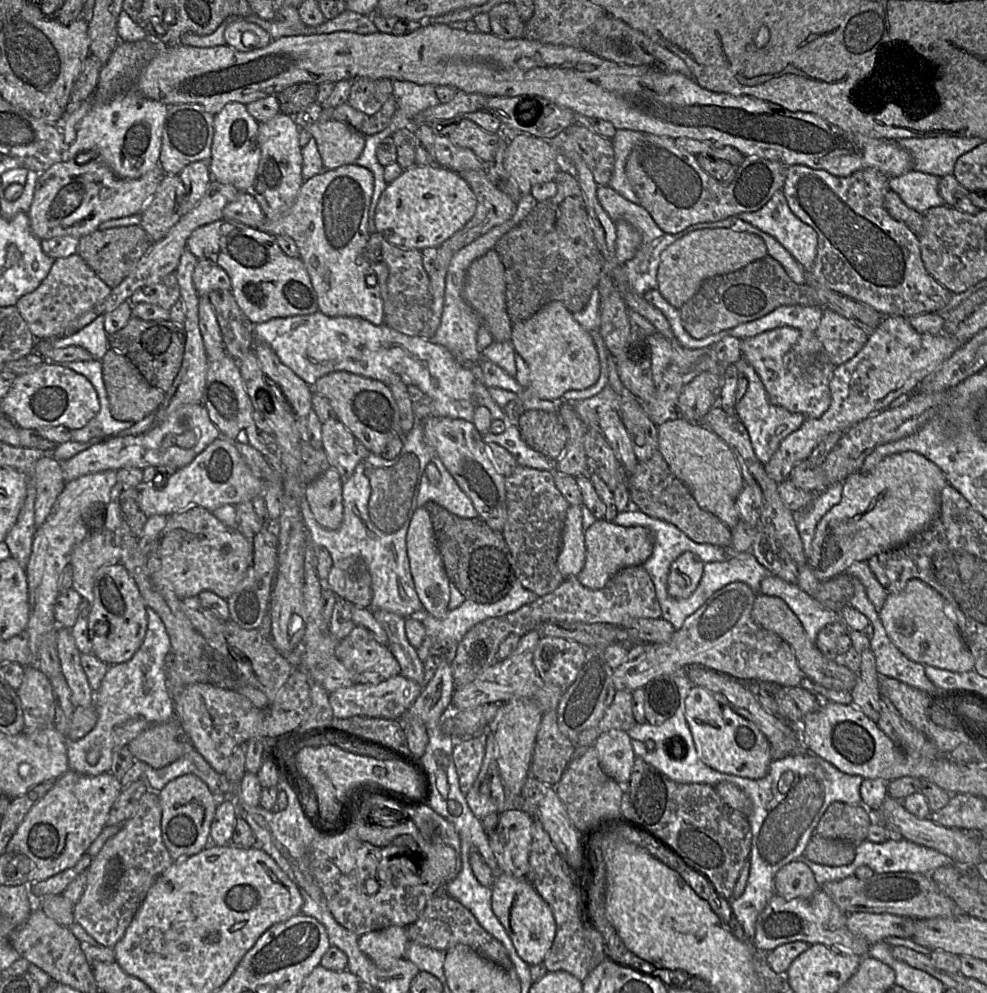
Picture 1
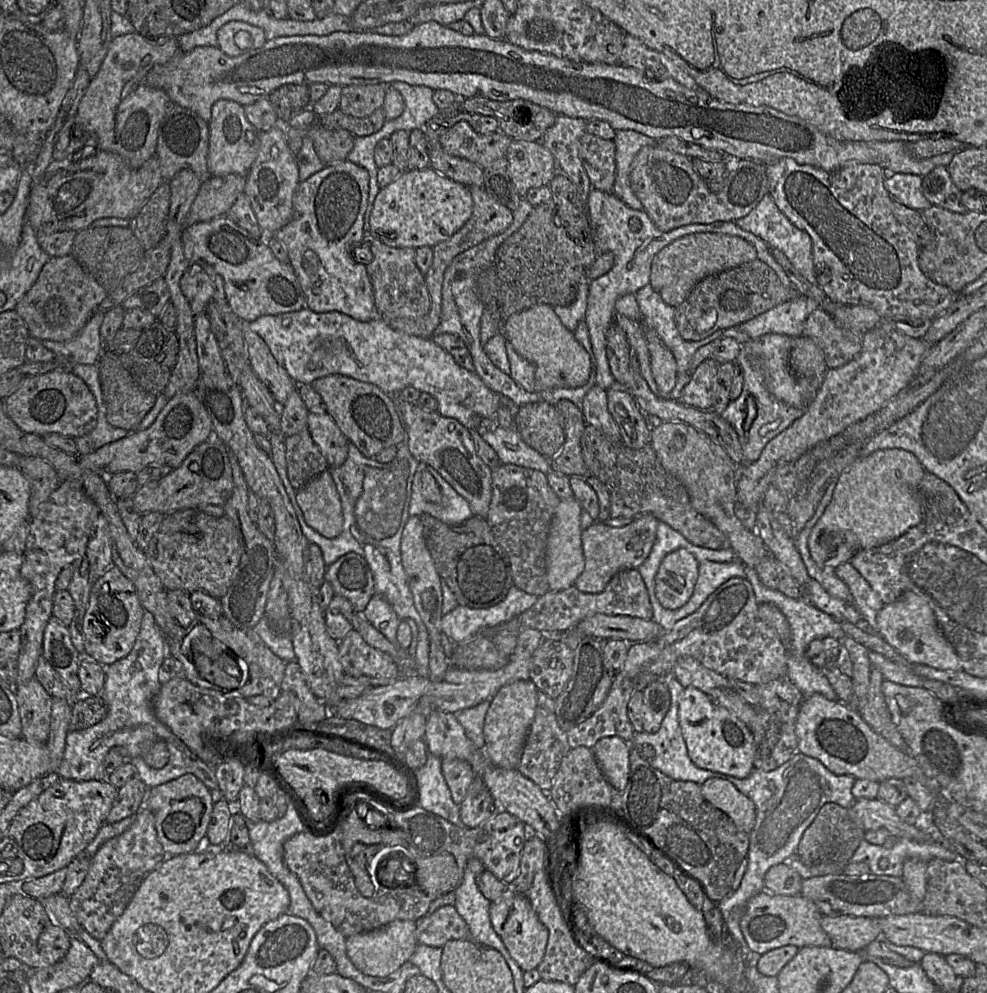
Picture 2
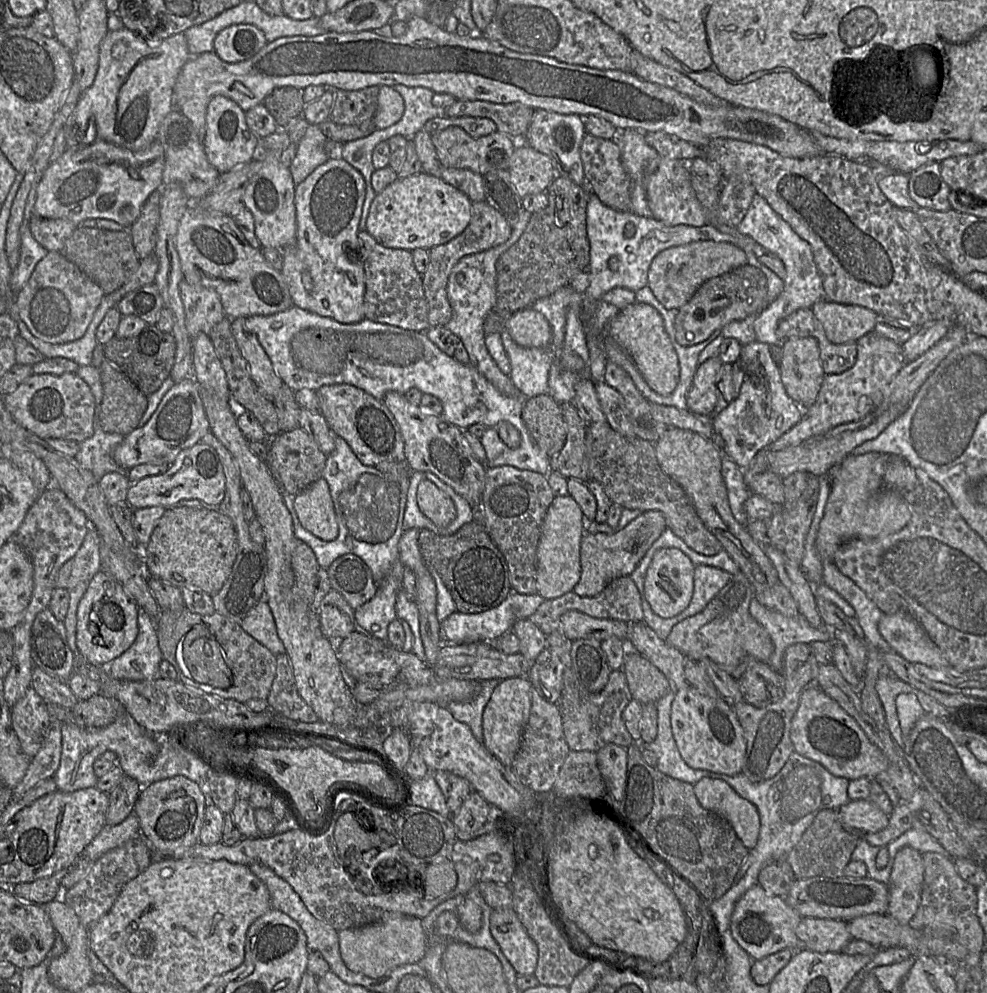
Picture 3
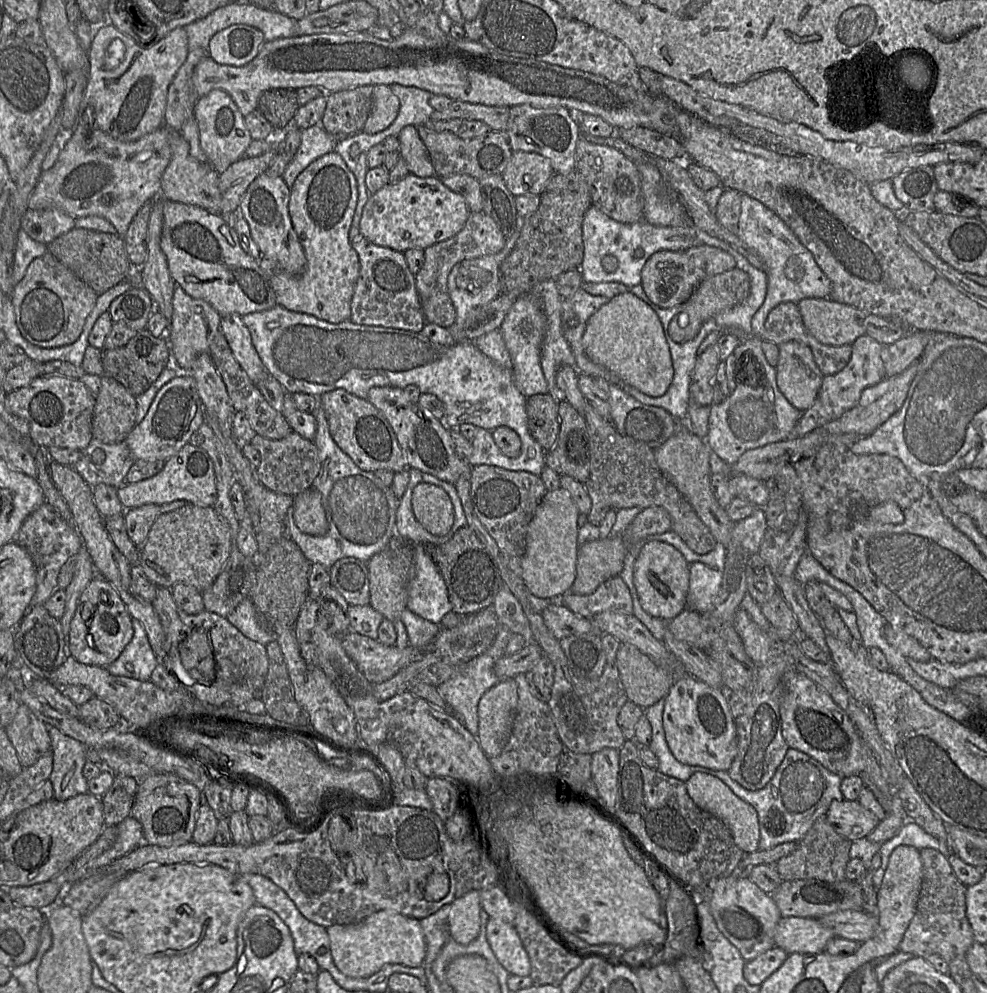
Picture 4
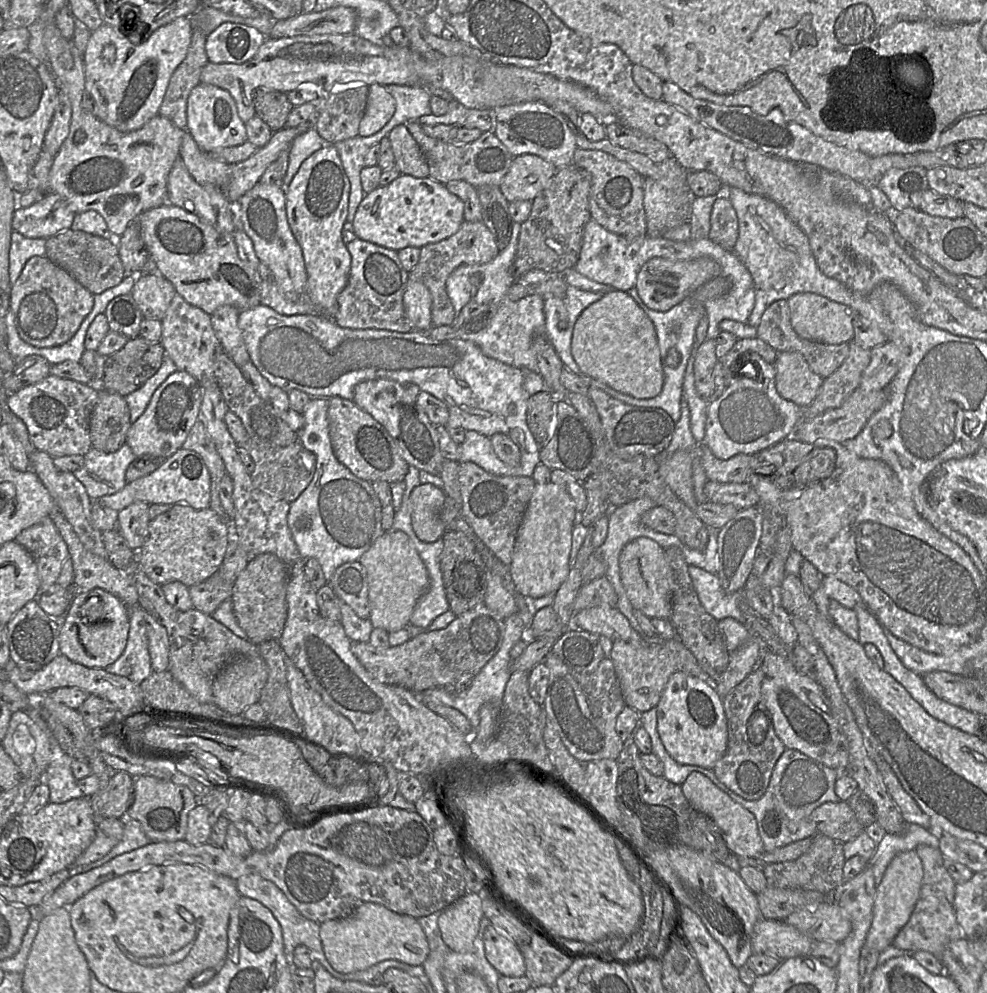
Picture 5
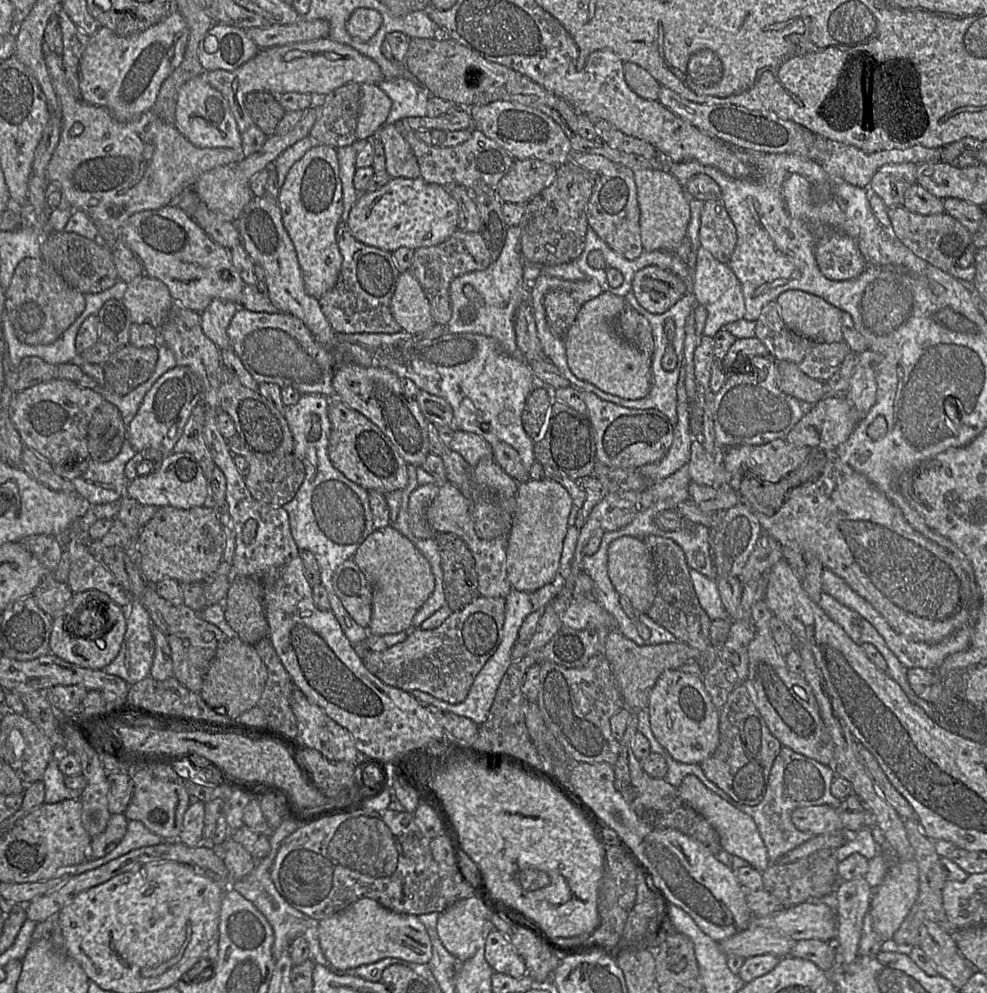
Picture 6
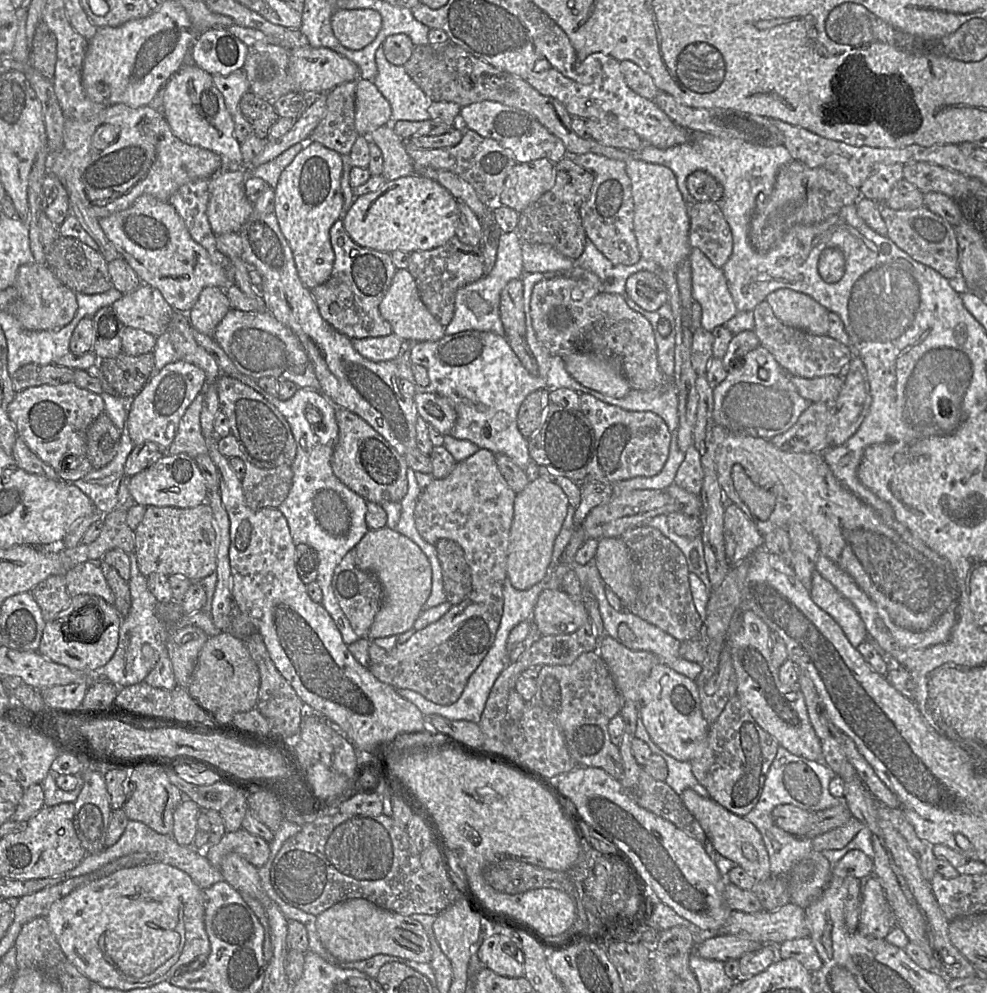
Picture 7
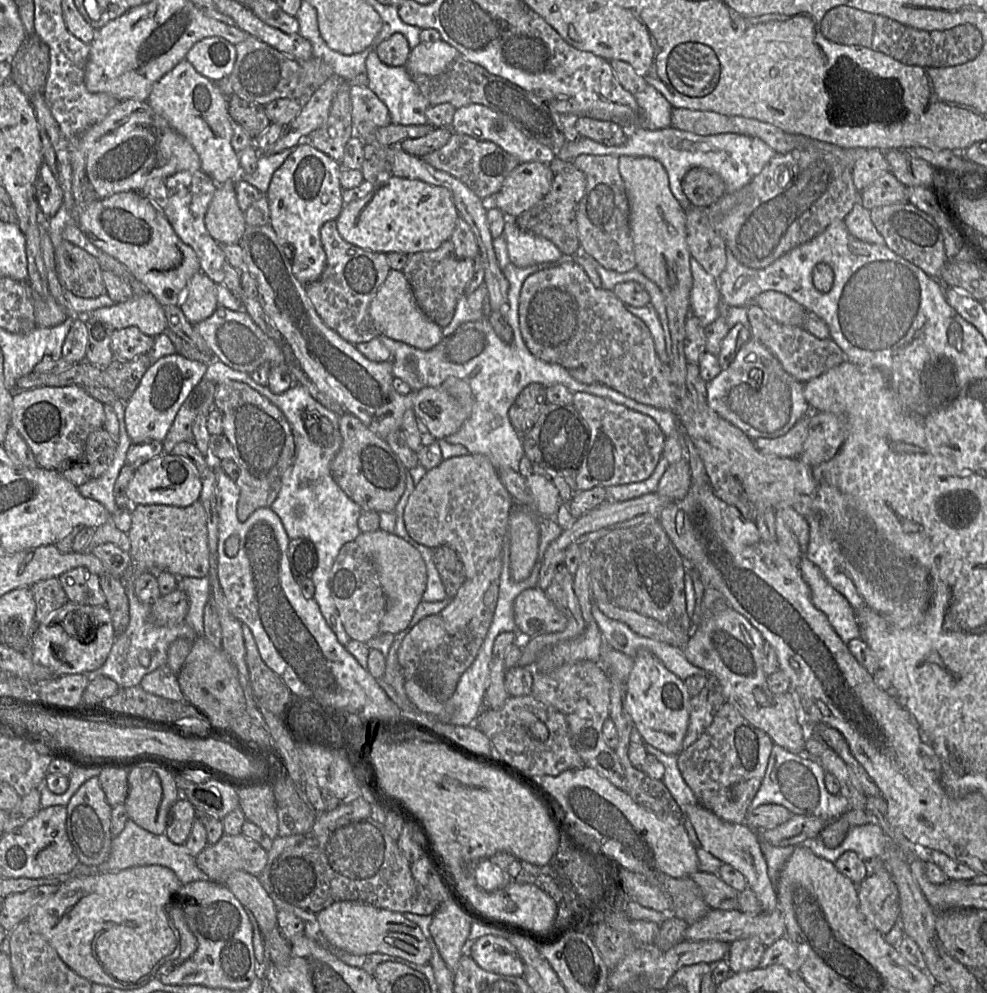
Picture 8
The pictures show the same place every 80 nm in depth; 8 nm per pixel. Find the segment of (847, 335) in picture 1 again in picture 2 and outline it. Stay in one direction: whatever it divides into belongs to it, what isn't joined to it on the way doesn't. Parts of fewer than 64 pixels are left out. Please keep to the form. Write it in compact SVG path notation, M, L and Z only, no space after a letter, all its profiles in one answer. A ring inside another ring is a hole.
M821 308L808 316L802 332L802 336L814 339L821 348L828 369L842 367L853 360L861 350L863 335L842 328Z

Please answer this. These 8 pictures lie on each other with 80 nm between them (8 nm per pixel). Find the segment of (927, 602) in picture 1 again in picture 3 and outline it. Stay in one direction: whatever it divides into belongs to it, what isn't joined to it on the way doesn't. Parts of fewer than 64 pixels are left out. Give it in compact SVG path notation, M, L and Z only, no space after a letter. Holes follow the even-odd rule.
M884 614L879 620L878 630L892 650L907 661L929 667L949 666L940 649L910 614Z

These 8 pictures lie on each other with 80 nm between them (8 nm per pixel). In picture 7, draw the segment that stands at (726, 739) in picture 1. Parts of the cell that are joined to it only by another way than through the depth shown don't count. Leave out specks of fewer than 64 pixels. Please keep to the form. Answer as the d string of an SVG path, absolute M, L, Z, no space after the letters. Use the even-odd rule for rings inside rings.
M664 663L656 664L639 687L638 713L652 741L672 758L690 762L704 753L710 725L703 717L699 687L694 680Z

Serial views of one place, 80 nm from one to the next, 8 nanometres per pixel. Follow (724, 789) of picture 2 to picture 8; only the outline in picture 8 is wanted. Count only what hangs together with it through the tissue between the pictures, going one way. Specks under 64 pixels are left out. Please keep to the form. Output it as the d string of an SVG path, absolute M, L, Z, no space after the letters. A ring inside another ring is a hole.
M699 803L686 807L686 817L691 821L701 847L723 864L734 867L744 875L748 888L755 893L760 902L761 913L769 914L777 909L776 890L768 875L767 861L757 831L751 829L745 823L726 822Z

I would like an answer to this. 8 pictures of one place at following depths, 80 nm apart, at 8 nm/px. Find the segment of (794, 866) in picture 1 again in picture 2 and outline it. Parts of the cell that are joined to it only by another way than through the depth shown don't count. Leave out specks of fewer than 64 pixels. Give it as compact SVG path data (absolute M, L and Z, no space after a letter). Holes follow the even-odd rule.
M787 861L769 868L764 876L764 889L777 895L799 895L803 880Z

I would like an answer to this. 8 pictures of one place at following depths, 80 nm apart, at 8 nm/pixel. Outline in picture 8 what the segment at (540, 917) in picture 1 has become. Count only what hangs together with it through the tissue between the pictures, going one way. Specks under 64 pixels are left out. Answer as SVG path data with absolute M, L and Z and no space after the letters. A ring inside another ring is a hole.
M496 935L478 938L470 948L470 956L484 970L507 976L523 976L524 964L513 944Z

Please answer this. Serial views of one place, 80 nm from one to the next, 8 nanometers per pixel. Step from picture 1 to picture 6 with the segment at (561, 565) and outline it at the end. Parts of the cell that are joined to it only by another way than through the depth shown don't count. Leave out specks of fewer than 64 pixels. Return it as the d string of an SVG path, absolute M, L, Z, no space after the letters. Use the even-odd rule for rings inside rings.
M528 480L518 485L506 559L507 576L515 590L533 593L553 582L559 572L572 506L570 494L557 482Z

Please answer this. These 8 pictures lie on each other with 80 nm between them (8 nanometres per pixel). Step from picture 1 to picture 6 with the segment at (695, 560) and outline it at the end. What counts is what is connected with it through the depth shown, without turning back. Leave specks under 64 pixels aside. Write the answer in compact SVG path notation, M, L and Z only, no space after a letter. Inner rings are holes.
M623 536L614 540L608 549L608 575L619 593L635 610L646 614L656 596L656 581L651 553L642 538Z

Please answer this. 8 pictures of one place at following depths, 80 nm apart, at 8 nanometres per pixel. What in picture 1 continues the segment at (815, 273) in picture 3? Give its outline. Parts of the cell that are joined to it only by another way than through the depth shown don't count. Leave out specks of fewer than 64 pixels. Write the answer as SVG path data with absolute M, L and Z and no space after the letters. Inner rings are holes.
M782 191L776 192L759 210L742 213L737 215L737 217L775 238L806 272L810 272L816 258L818 244L817 234L812 227L802 222L791 211ZM784 305L735 331L729 330L729 335L745 339L784 326L814 332L819 326L822 315L823 308L820 307Z

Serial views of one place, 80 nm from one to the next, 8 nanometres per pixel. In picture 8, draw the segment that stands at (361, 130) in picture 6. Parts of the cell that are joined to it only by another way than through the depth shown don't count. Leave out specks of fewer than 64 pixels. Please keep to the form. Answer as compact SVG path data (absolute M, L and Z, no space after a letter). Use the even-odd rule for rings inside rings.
M351 83L350 99L353 129L362 122L372 122L377 127L391 123L387 106L367 85Z

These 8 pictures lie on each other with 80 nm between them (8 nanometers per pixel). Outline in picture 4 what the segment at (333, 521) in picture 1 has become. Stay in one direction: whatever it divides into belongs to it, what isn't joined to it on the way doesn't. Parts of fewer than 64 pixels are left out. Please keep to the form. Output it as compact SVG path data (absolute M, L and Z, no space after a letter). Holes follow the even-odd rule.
M313 487L293 498L293 515L296 526L303 533L322 536L328 530L321 494Z

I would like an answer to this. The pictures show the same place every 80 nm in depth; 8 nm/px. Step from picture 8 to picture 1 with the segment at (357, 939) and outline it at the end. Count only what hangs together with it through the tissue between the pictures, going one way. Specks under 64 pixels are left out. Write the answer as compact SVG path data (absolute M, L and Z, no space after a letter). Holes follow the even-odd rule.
M390 926L358 939L359 949L381 969L390 969L403 958L409 943L407 927L403 926Z

